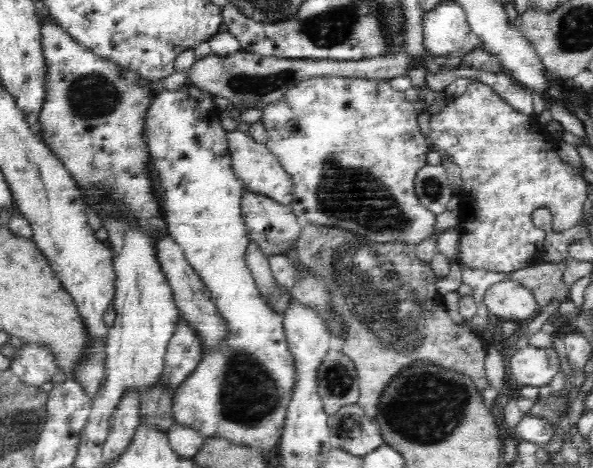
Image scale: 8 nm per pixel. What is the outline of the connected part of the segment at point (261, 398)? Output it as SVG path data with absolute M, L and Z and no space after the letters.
M187 84L178 87L176 90L165 90L161 88L158 94L151 99L144 116L143 137L148 147L149 160L151 160L153 167L157 169L159 179L161 179L161 193L163 193L163 199L164 202L166 202L165 222L167 224L167 231L183 249L185 259L195 270L195 273L197 273L199 279L202 280L202 283L208 288L210 299L213 301L217 313L222 317L224 328L226 328L227 331L227 336L205 353L205 356L202 358L201 362L199 362L199 366L195 368L195 372L193 372L193 374L185 380L185 384L183 384L181 388L177 388L177 392L172 395L172 411L173 418L177 424L198 431L198 433L205 438L222 438L222 440L226 440L228 444L232 444L233 446L254 448L255 450L265 450L264 452L269 452L269 450L275 450L275 448L277 448L279 438L281 438L283 432L287 408L289 408L289 402L291 402L291 398L293 398L293 388L297 386L297 365L295 365L295 355L291 353L290 344L288 344L286 340L286 331L285 327L283 327L283 315L277 314L269 308L269 305L265 302L261 293L259 293L254 276L251 275L250 268L248 268L246 264L245 254L250 241L247 239L247 229L245 229L245 221L243 221L241 213L241 193L245 188L243 181L237 178L237 175L232 169L232 160L228 153L226 134L227 131L223 129L221 119L219 119L219 110L215 108L215 104L213 103L213 95L210 92Z

